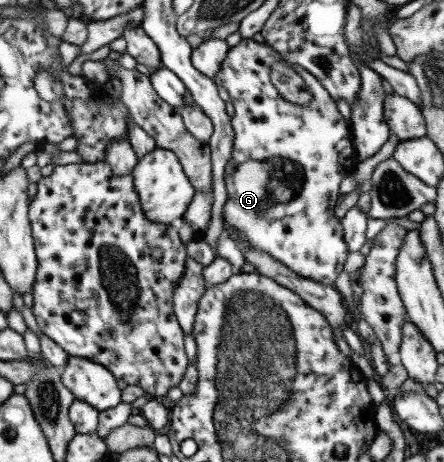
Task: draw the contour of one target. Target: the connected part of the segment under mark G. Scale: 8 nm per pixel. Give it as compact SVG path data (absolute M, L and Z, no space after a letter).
M243 38L229 48L219 73L212 79L227 89L235 108L232 161L225 167L227 204L222 212L223 227L225 232L236 229L241 243L271 255L301 277L334 286L350 253L343 225L335 216L335 207L341 197L341 182L356 170L358 164L352 127L339 112L327 89L302 67L293 65L292 68L307 82L313 99L307 105L297 105L279 95L270 80L270 73L272 65L281 60L282 57L269 44Z

